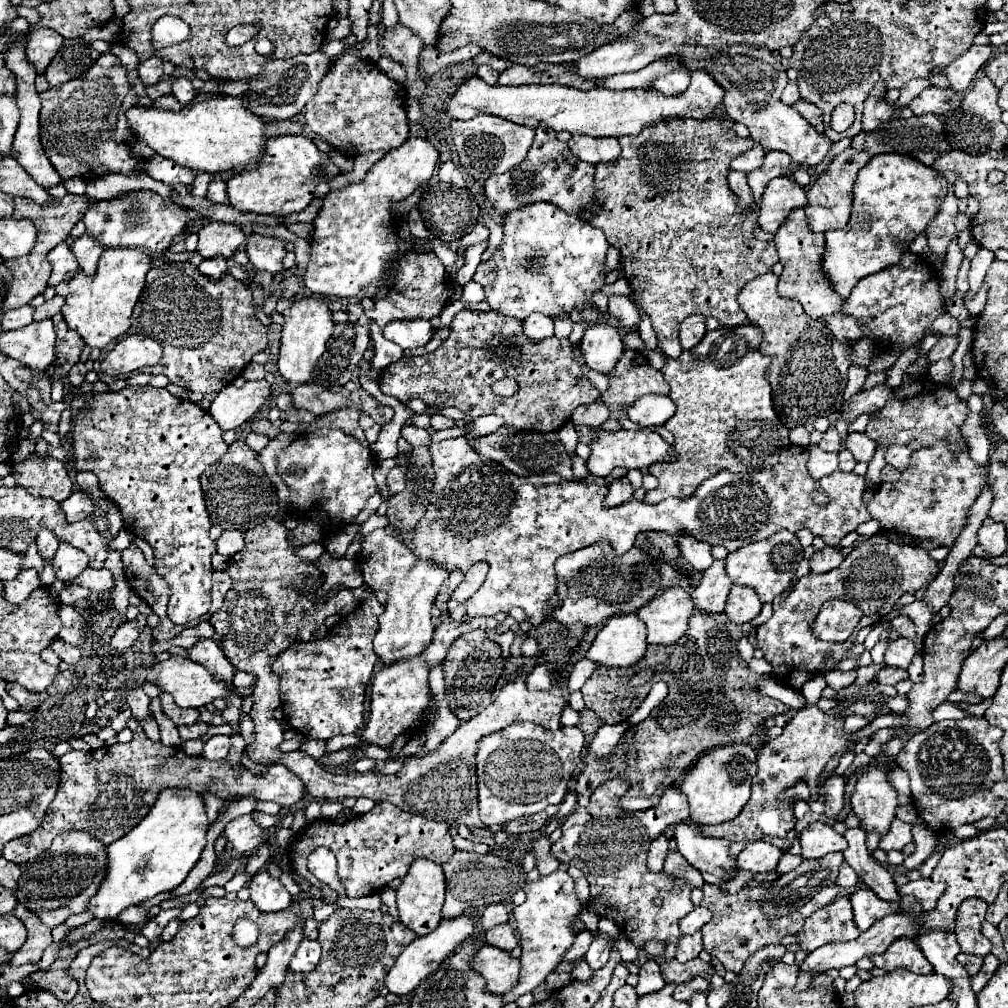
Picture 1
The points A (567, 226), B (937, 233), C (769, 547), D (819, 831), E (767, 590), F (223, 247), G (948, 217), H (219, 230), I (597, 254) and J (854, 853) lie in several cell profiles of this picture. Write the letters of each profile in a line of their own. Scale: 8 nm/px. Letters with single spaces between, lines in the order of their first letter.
A I
B G
C E
D
F H
J

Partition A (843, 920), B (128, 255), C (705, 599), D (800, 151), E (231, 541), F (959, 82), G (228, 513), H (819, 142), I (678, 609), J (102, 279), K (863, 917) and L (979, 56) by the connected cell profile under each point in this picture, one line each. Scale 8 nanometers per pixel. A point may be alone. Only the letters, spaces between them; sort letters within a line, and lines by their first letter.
A
B J
C
D H
E
F L
G
I
K

